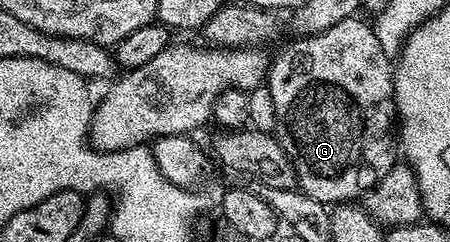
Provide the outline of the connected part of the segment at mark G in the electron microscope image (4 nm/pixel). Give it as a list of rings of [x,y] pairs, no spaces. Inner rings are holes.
[[[352,17],[345,21],[337,21],[337,25],[325,29],[321,33],[296,38],[294,40],[296,43],[289,44],[276,59],[274,56],[265,80],[269,93],[273,93],[273,106],[277,108],[277,125],[273,134],[278,139],[281,149],[285,149],[285,153],[293,165],[298,190],[328,205],[358,200],[367,192],[372,191],[381,181],[381,177],[385,177],[385,173],[389,173],[397,162],[397,116],[395,113],[393,59],[392,56],[385,53],[385,49],[381,49],[381,41],[377,41],[374,26],[368,20],[366,23],[365,20],[359,18]]]

